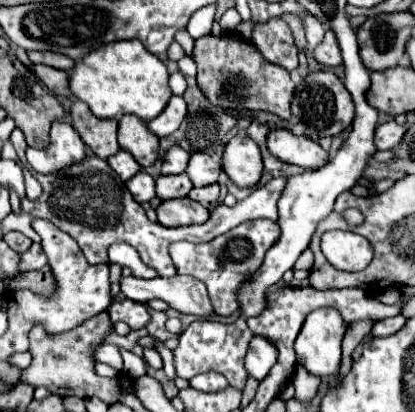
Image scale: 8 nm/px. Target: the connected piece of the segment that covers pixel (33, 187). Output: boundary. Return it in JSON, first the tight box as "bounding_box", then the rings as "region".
{"bounding_box":[23,167,41,199],"region":[[[23,167],[23,175],[25,175],[25,189],[27,189],[27,197],[29,199],[37,199],[41,195],[41,185],[33,179],[33,175]]]}

